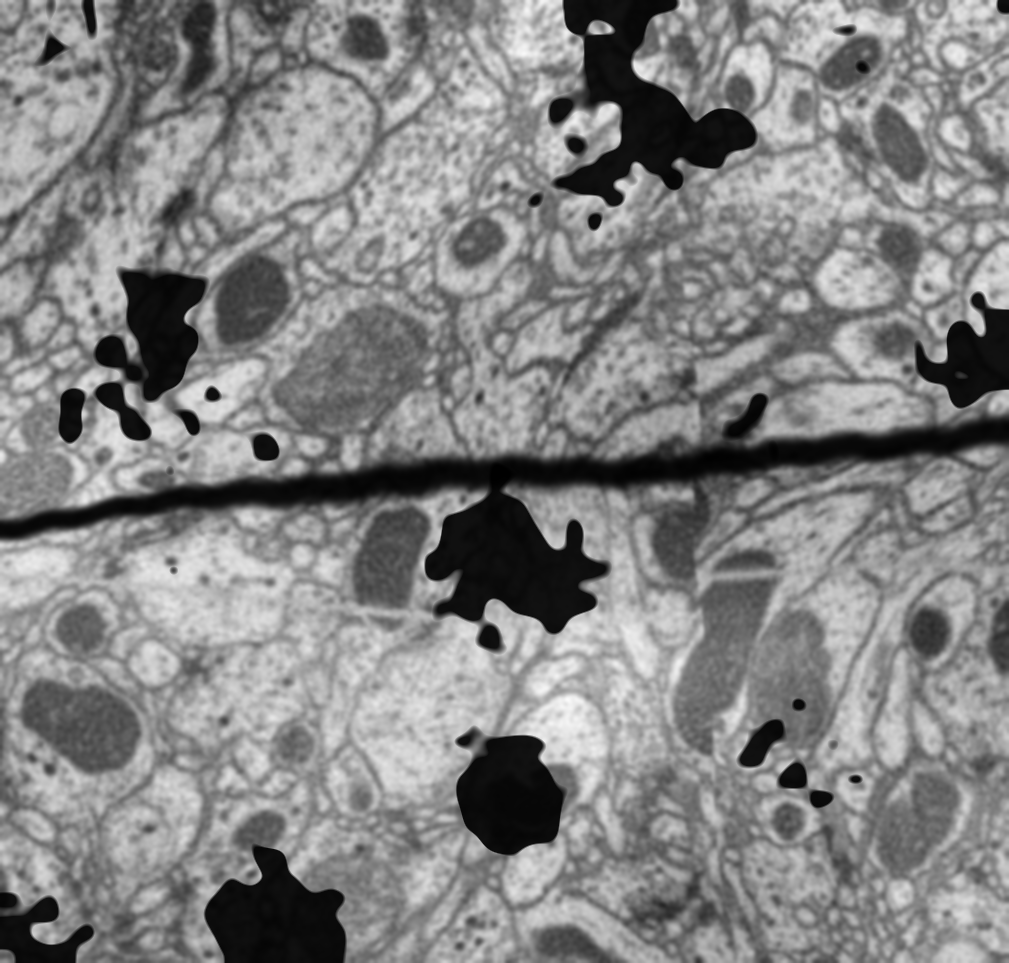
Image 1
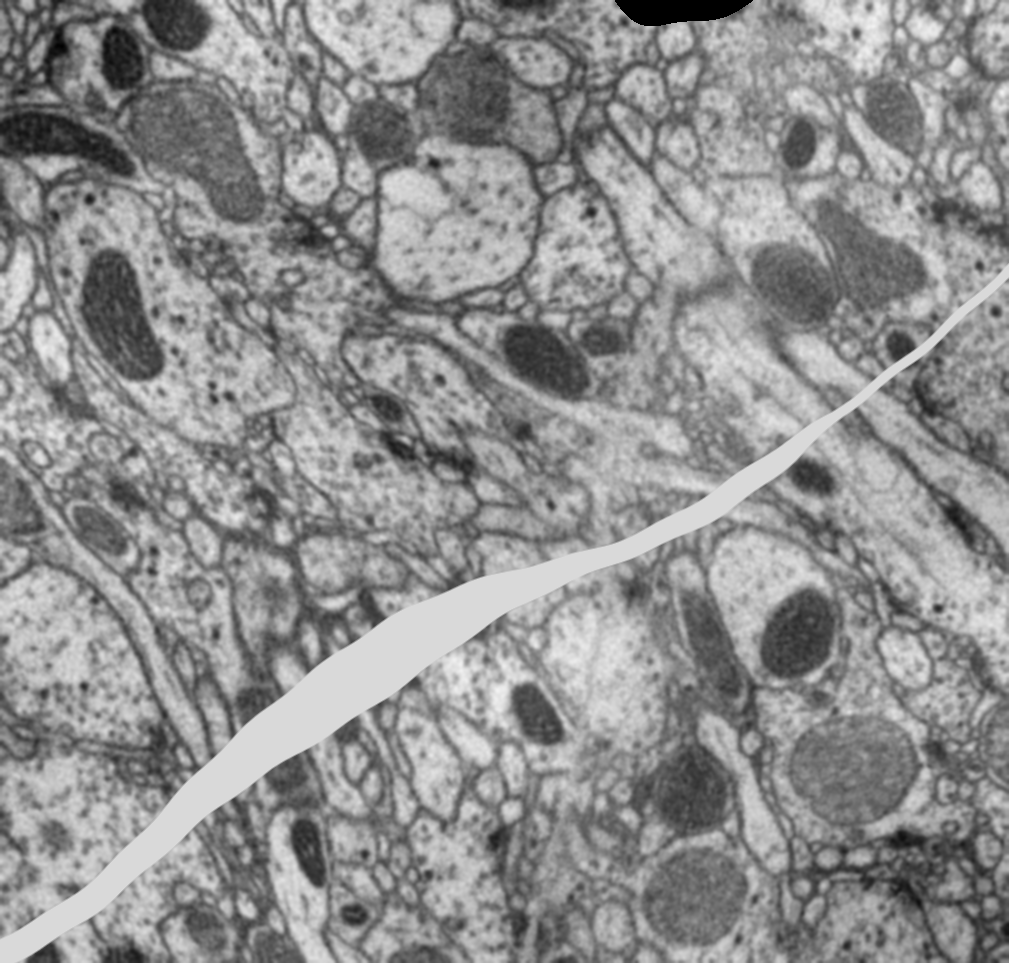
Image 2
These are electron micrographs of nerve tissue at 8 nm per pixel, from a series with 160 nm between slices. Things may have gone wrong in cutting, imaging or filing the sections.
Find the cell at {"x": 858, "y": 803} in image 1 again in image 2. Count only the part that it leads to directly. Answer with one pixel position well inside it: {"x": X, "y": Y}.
{"x": 888, "y": 165}

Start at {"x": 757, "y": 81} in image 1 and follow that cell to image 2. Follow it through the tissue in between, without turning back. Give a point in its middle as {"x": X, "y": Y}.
{"x": 49, "y": 142}

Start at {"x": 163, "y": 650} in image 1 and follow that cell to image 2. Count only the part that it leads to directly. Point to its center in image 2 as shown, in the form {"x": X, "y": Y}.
{"x": 614, "y": 924}

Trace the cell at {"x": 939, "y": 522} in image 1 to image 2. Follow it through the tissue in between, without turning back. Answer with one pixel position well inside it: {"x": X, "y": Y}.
{"x": 675, "y": 139}

